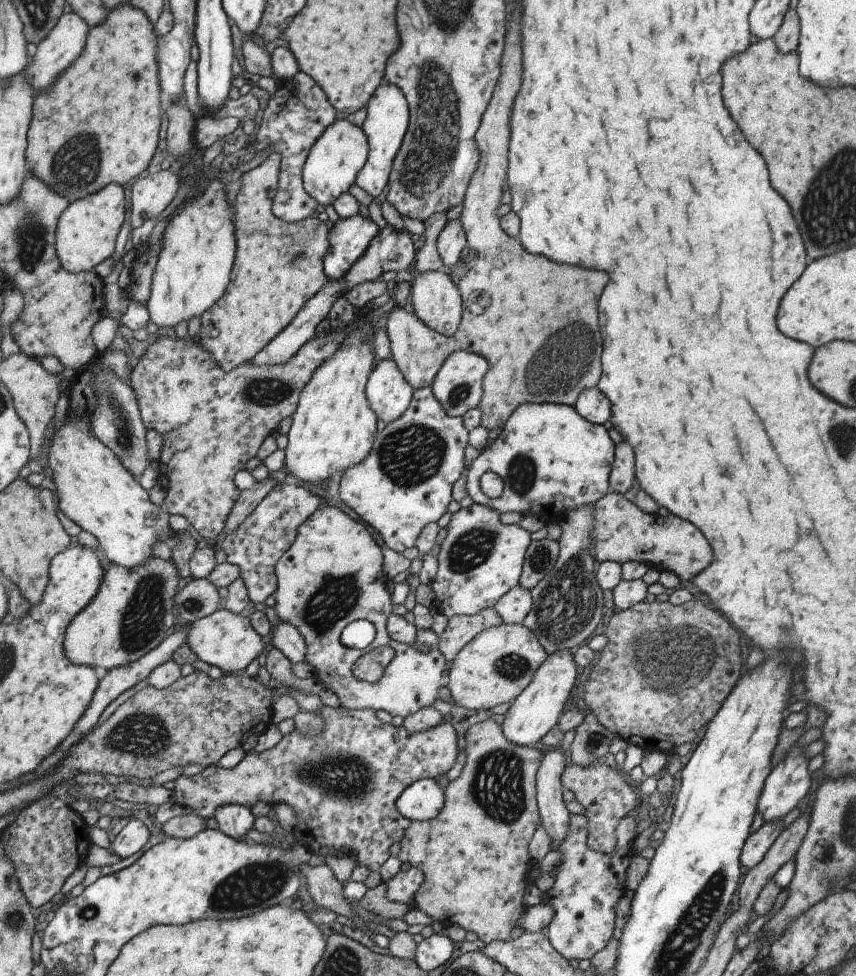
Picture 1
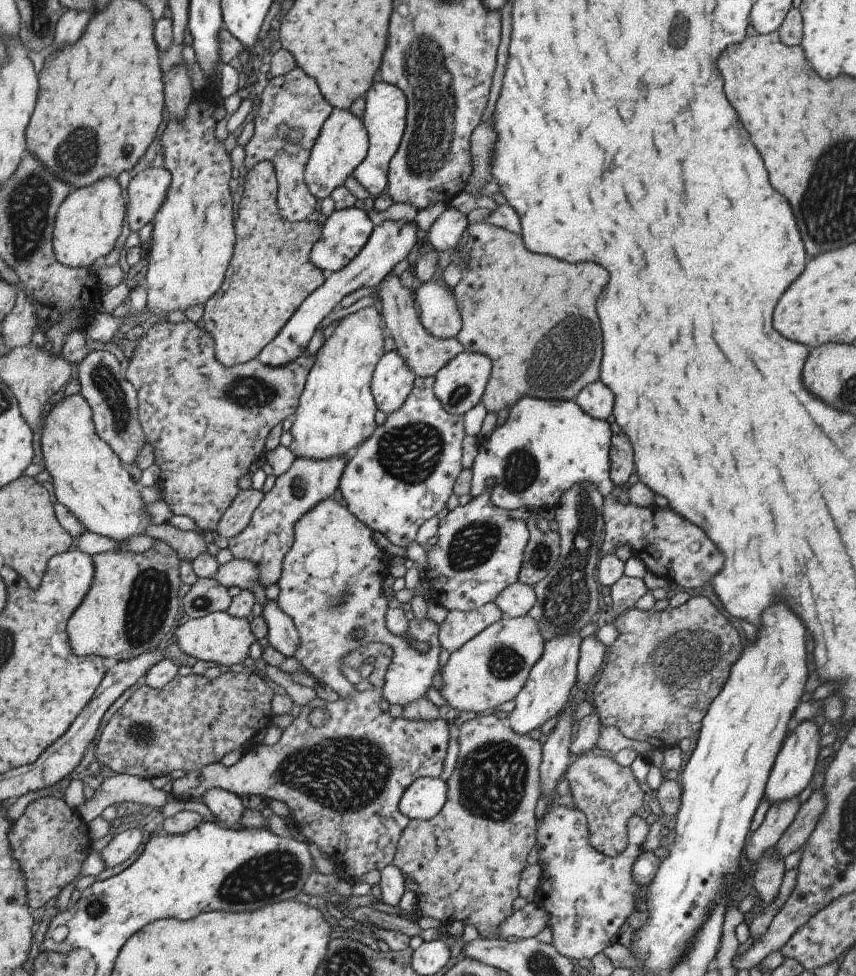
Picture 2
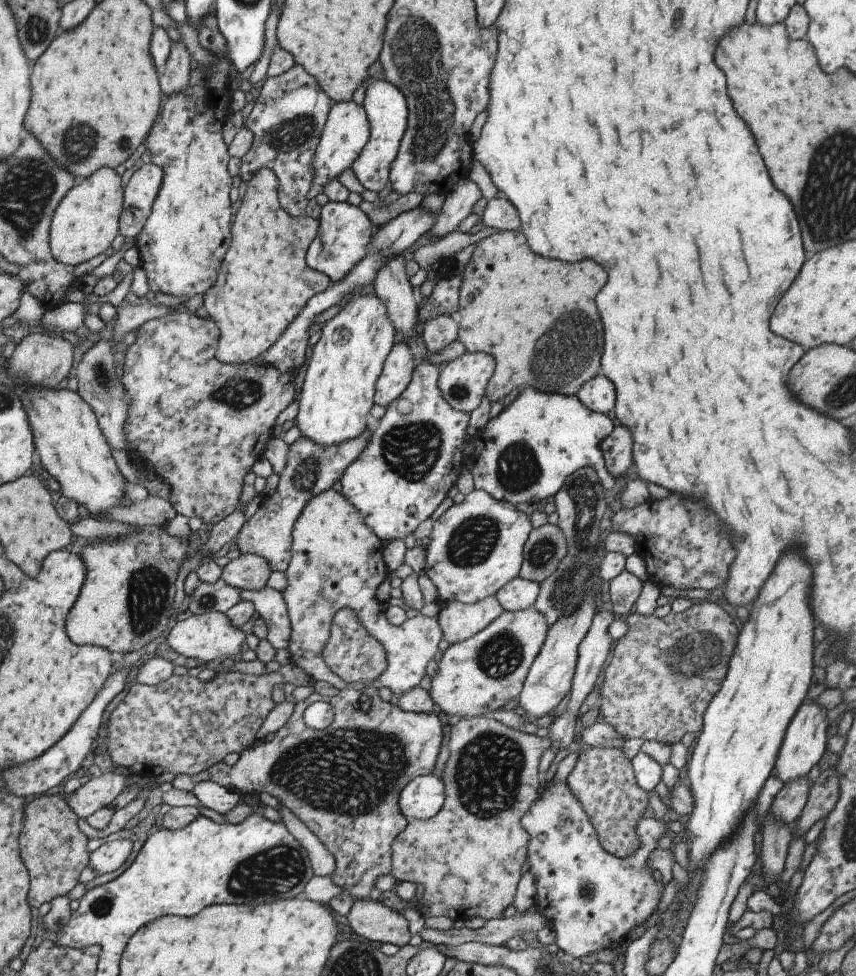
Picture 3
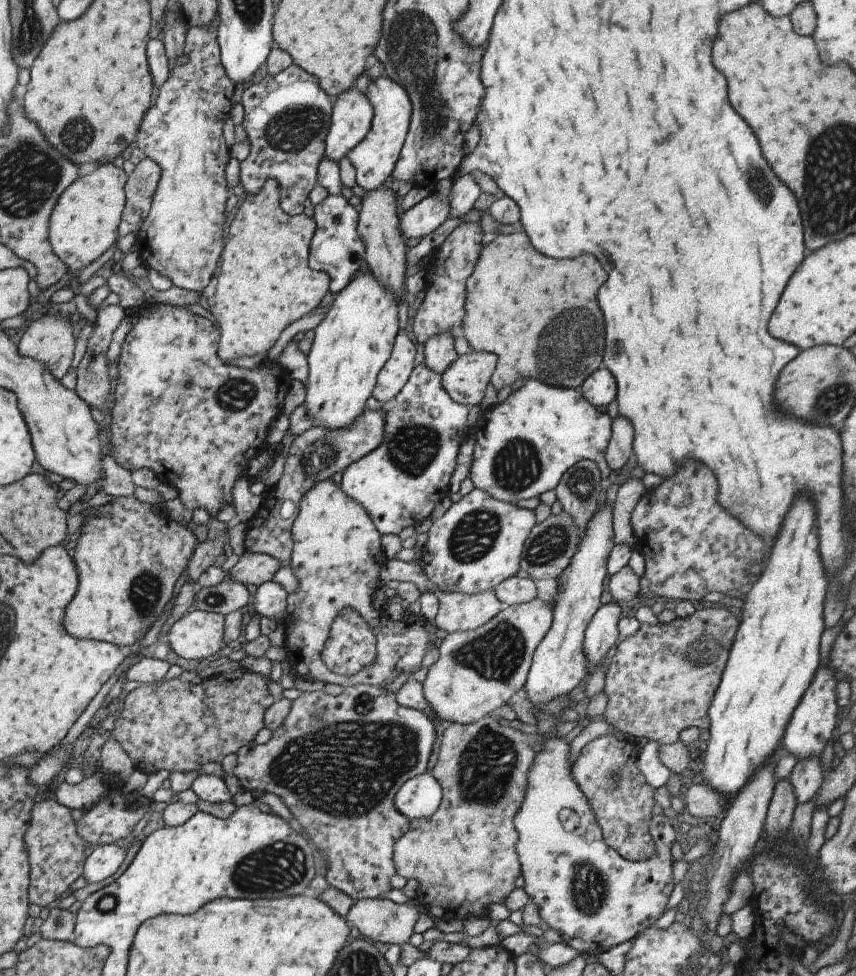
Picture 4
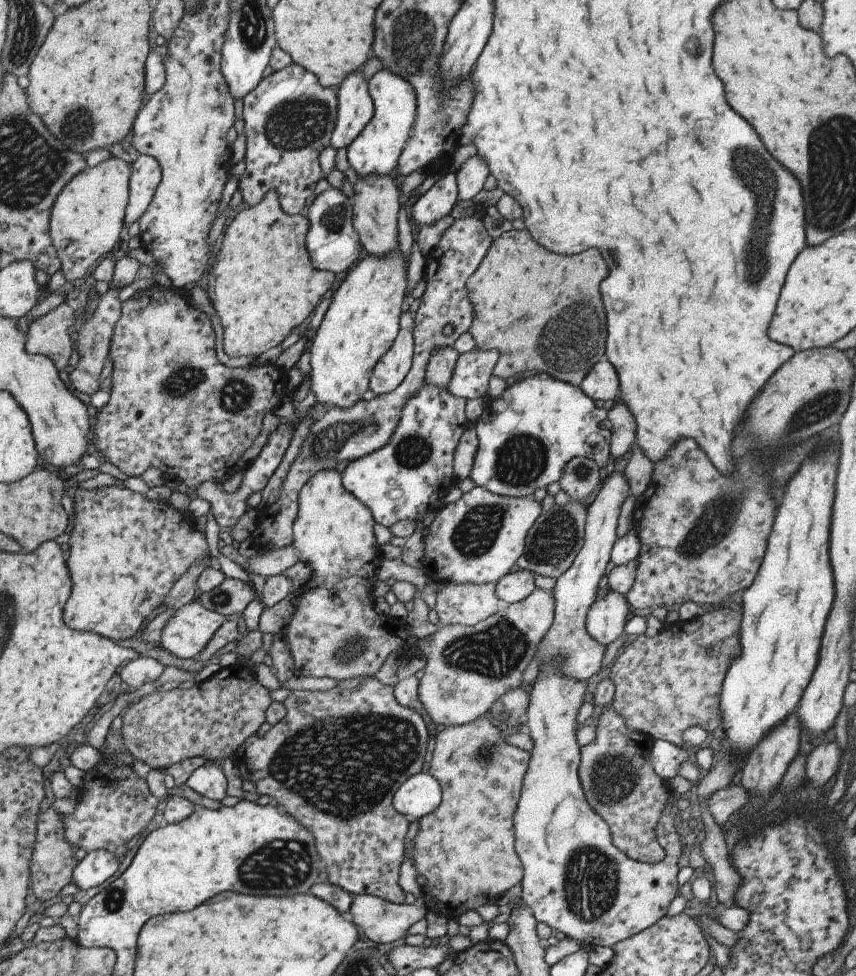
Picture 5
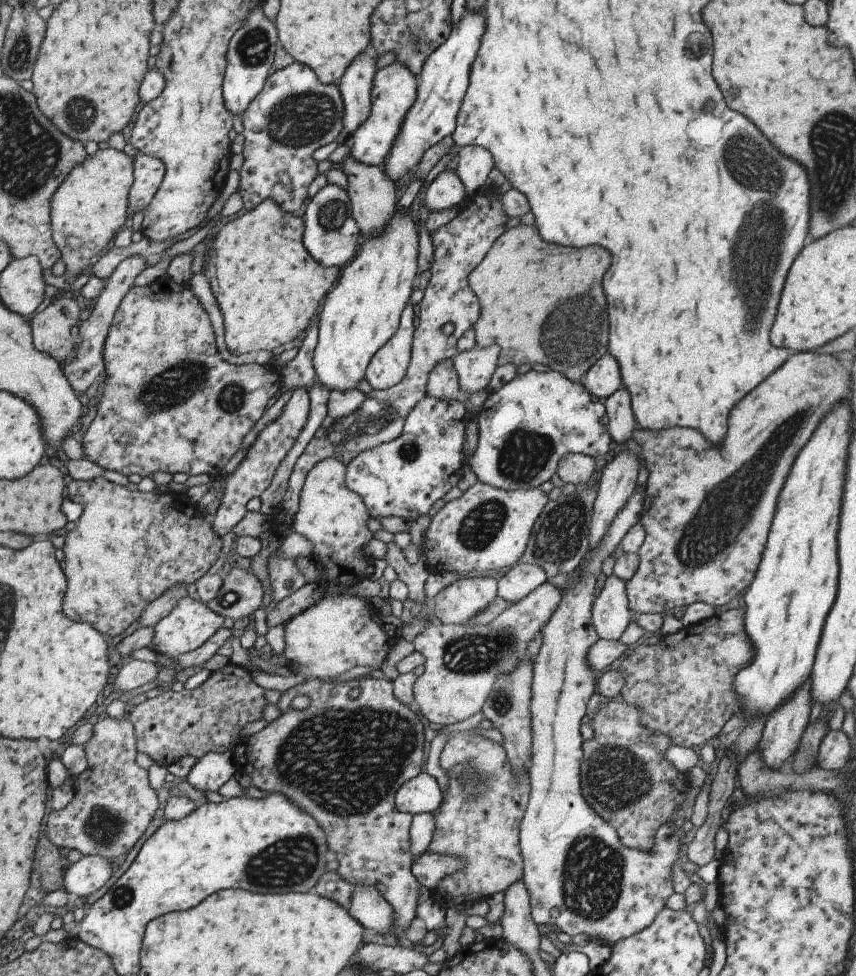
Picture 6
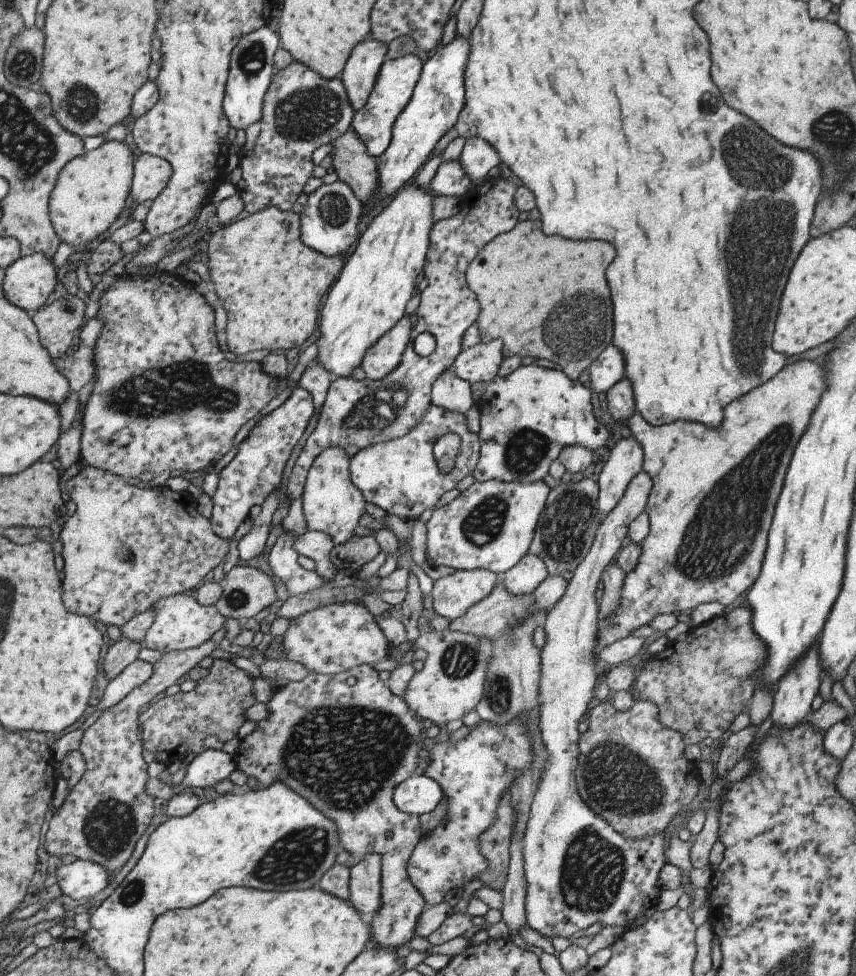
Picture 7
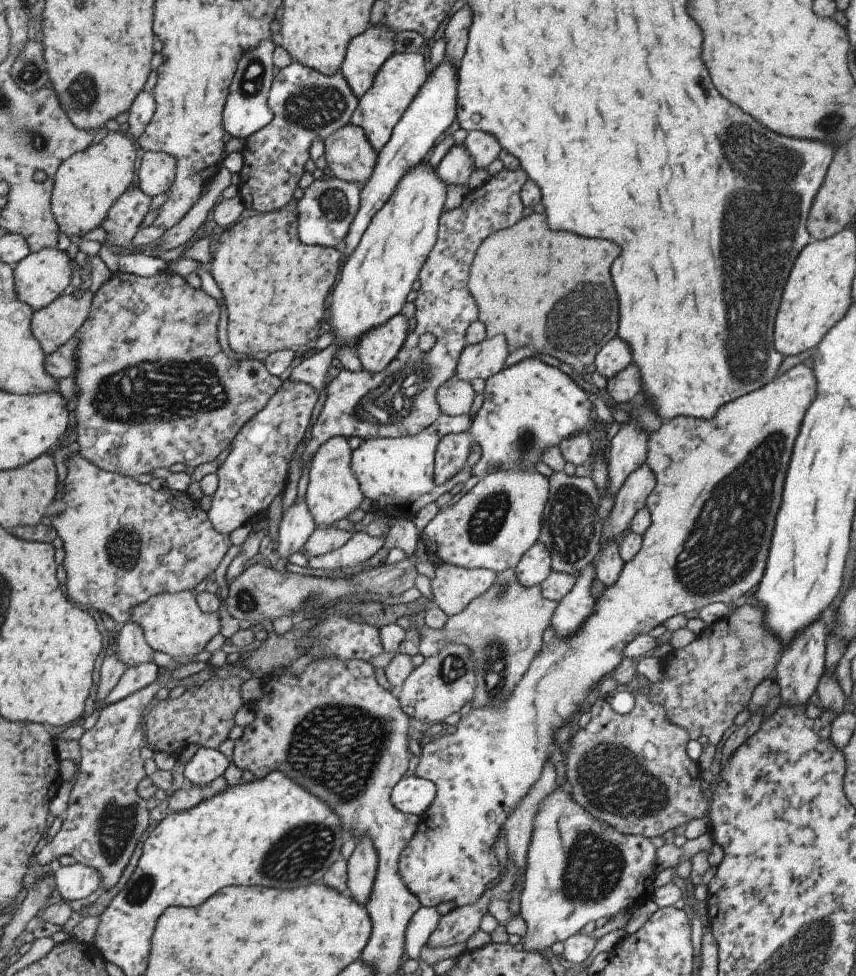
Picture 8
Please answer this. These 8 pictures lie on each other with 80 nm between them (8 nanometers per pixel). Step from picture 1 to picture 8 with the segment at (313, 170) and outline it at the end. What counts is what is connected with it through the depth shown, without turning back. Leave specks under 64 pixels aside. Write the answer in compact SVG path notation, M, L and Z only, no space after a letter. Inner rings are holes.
M369 26L347 44L339 72L357 100L371 88L375 74L393 53L392 40L389 28Z

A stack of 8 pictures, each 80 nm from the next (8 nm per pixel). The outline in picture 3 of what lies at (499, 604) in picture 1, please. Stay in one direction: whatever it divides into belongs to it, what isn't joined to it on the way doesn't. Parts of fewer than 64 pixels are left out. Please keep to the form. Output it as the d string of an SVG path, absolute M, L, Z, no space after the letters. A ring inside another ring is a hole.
M517 576L505 583L493 595L504 610L521 610L534 604L538 595L538 585L535 581L528 581Z

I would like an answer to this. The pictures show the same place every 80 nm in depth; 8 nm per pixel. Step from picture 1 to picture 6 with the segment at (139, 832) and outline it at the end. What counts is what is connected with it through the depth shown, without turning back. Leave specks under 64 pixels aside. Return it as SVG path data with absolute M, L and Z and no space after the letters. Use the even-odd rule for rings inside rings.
M97 855L81 857L77 862L67 864L62 872L62 886L69 895L89 896L99 890L109 878L109 861Z

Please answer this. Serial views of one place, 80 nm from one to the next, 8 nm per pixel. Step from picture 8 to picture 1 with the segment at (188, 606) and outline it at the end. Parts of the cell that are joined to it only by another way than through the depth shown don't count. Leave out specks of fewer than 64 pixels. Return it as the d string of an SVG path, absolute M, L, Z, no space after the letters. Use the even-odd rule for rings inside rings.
M227 609L216 610L189 624L184 638L189 650L199 660L227 673L245 668L261 652L261 637L252 628L246 613L236 615Z

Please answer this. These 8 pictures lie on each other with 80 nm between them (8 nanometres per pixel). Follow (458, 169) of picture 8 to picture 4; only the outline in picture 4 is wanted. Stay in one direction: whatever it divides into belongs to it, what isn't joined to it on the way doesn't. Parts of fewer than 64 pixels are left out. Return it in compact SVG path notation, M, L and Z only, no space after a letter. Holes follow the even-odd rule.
M454 178L439 179L434 184L430 194L425 196L420 202L410 207L408 210L399 213L398 227L400 233L406 242L409 238L421 238L429 234L434 228L437 228L450 214L450 206L448 196L451 192L452 182Z

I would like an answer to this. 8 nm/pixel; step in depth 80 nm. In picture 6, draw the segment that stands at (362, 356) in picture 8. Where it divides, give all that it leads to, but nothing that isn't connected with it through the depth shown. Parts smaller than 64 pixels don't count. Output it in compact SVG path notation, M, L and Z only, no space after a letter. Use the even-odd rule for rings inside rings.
M407 301L395 332L367 363L364 378L373 389L384 389L395 384L407 368L414 331L411 307Z

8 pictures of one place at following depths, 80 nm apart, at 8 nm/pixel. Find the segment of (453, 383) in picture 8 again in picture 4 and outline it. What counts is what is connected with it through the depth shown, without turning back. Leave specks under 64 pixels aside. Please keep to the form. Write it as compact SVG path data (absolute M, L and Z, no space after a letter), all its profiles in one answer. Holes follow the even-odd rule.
M435 335L423 344L423 364L432 373L443 375L447 367L458 357L452 345L454 336Z

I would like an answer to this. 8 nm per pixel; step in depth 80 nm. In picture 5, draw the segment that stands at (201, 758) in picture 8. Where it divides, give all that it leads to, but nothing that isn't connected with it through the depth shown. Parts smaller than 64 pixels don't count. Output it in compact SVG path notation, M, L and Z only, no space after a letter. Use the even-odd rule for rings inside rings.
M207 761L191 771L190 777L184 782L191 790L211 798L219 800L225 795L225 776L221 771L221 761Z

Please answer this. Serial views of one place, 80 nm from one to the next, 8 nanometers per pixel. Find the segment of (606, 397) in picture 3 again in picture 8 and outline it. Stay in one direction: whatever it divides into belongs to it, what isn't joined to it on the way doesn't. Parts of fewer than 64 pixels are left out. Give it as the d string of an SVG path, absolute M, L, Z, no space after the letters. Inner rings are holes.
M611 338L595 356L593 365L595 372L605 380L611 380L615 374L625 370L625 366L631 362L631 350L621 338Z

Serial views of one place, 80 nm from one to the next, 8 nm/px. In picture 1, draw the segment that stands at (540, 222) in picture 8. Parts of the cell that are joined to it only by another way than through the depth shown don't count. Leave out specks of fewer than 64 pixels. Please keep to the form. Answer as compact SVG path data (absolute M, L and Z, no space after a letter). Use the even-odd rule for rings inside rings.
M515 8L511 22L508 25L505 23L505 30L500 58L500 75L474 134L474 141L478 148L478 167L469 179L459 217L466 238L466 245L475 250L475 262L473 262L473 266L468 267L465 276L460 278L456 284L462 306L462 315L457 330L452 336L458 350L479 354L490 366L482 378L482 395L477 406L482 414L479 425L488 430L498 424L503 426L511 411L514 411L515 407L520 404L547 402L573 406L579 392L597 386L601 336L597 330L595 306L597 306L597 298L599 298L603 286L607 284L605 272L571 268L569 264L555 264L555 262L547 260L545 256L527 254L521 248L521 244L515 240L515 237L511 238L505 234L499 226L495 209L501 204L499 202L502 194L501 186L505 184L506 177L505 160L507 138L509 138L507 120L509 120L513 96L519 88L519 58L521 58L521 54L519 54L519 8Z

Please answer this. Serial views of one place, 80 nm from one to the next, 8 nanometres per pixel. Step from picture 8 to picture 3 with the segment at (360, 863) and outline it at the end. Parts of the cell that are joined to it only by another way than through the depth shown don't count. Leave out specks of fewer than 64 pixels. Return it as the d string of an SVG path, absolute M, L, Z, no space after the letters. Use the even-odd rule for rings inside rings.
M369 898L354 899L345 918L351 930L363 938L399 947L410 941L407 920L379 901Z

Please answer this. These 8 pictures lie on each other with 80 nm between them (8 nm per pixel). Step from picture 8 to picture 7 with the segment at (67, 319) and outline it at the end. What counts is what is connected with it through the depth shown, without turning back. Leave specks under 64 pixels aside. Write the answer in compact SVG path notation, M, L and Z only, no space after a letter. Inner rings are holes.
M68 292L51 302L51 304L47 304L30 314L38 332L38 341L52 360L63 356L73 346L77 330L84 324L83 310L85 310L85 303L73 292Z

